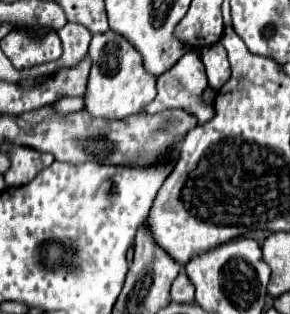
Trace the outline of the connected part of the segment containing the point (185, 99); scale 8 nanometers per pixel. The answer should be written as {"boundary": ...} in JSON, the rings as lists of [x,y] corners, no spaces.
{"boundary":[[[195,53],[183,55],[169,71],[157,79],[157,97],[141,113],[161,113],[165,109],[187,109],[199,123],[213,117],[211,107],[201,103],[201,93],[207,87],[205,67]]]}

